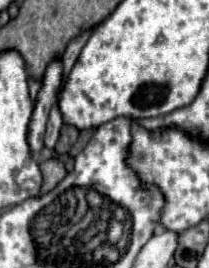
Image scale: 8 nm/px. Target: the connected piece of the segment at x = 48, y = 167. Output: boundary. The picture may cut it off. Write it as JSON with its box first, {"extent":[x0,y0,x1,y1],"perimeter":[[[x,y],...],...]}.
{"extent":[40,158,66,194],"perimeter":[[[50,158],[50,160],[44,160],[40,164],[42,168],[42,174],[44,174],[44,186],[42,186],[42,194],[50,192],[64,176],[66,176],[66,168],[64,164],[58,160],[58,158]]]}

